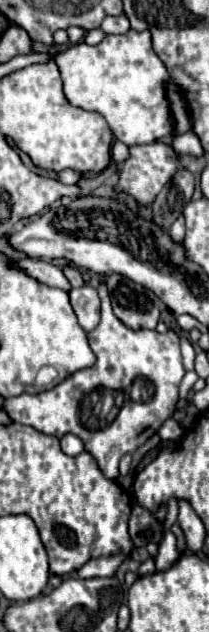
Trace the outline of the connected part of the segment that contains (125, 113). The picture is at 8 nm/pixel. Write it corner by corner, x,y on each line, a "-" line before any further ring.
129,29
123,35
107,35
99,45
91,47
87,43
71,45
67,51
61,51
55,55
55,63
59,67
61,79
63,79
63,93
67,101
75,107
97,111
105,117
109,123
113,135
123,141
125,145
147,145
153,143
173,131
171,111
167,105
167,69
163,69
163,61
155,57
155,51
151,49
151,35
149,33
135,33

